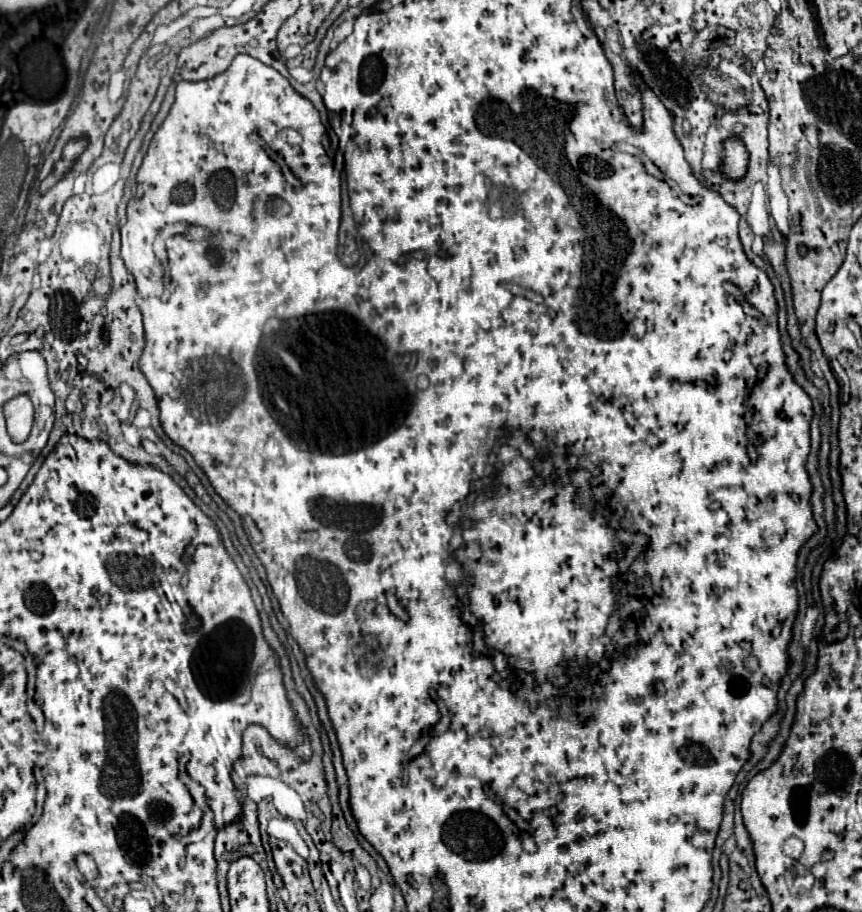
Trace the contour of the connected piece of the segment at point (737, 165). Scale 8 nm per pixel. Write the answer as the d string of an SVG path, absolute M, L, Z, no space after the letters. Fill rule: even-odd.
M728 139L724 143L724 163L722 163L722 171L724 175L732 175L732 179L738 179L740 175L744 175L748 167L748 151L742 145L740 139Z

